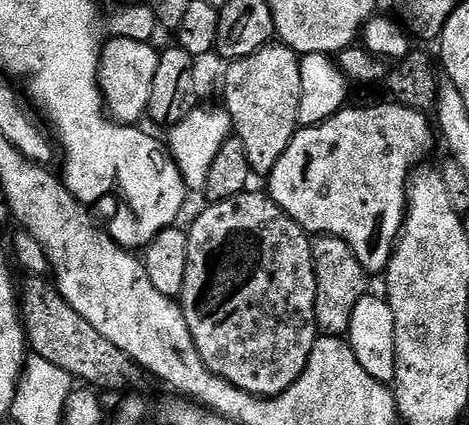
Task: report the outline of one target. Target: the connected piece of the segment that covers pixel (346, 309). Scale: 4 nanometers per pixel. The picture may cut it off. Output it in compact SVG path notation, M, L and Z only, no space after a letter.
M320 235L311 239L311 252L317 281L315 298L315 326L320 336L343 337L351 330L353 309L363 295L368 294L369 276L366 269L357 261L353 249L345 241L332 235Z

